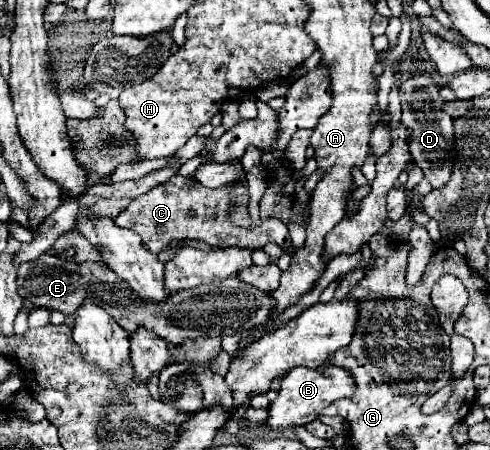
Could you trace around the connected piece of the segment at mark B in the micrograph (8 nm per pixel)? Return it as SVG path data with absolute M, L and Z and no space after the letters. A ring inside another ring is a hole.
M297 367L289 371L281 381L281 391L277 399L269 405L269 419L265 421L273 429L287 429L291 425L307 425L313 421L329 403L337 399L345 399L353 395L357 385L353 383L353 377L343 367L323 367L323 369L309 369L309 367Z

